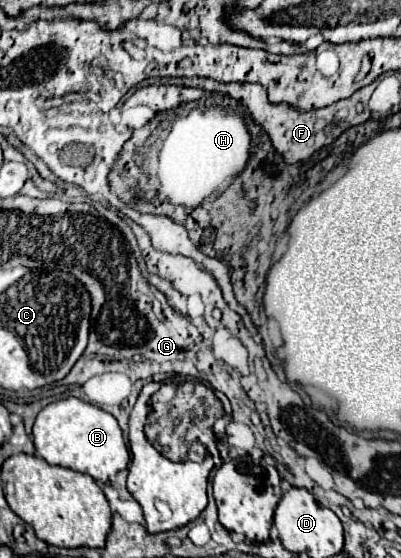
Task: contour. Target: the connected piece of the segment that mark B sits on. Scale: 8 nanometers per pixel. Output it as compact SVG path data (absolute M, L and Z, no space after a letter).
M72 396L52 402L40 410L32 428L32 440L36 454L48 464L88 474L98 482L106 482L116 476L130 462L130 454L116 418L94 404Z

